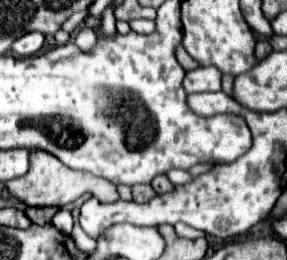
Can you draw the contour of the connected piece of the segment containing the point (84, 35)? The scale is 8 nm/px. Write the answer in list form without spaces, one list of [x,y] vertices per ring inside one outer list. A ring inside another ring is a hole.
[[[92,29],[78,31],[78,35],[76,35],[76,39],[74,39],[74,43],[76,43],[78,47],[82,47],[84,51],[90,51],[90,49],[94,47],[94,41],[96,41],[96,33],[94,33]]]

